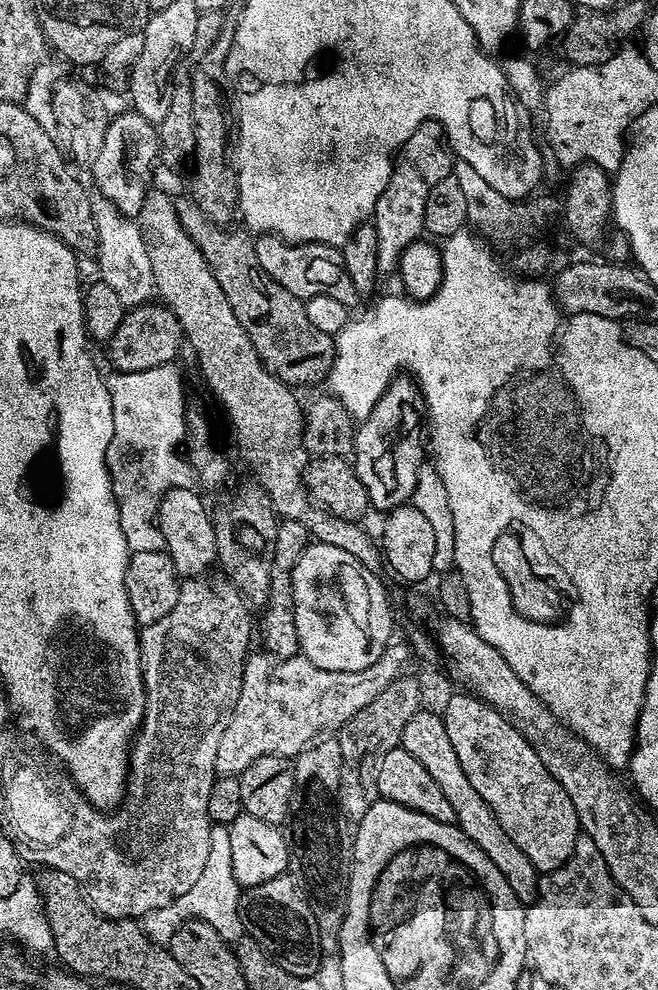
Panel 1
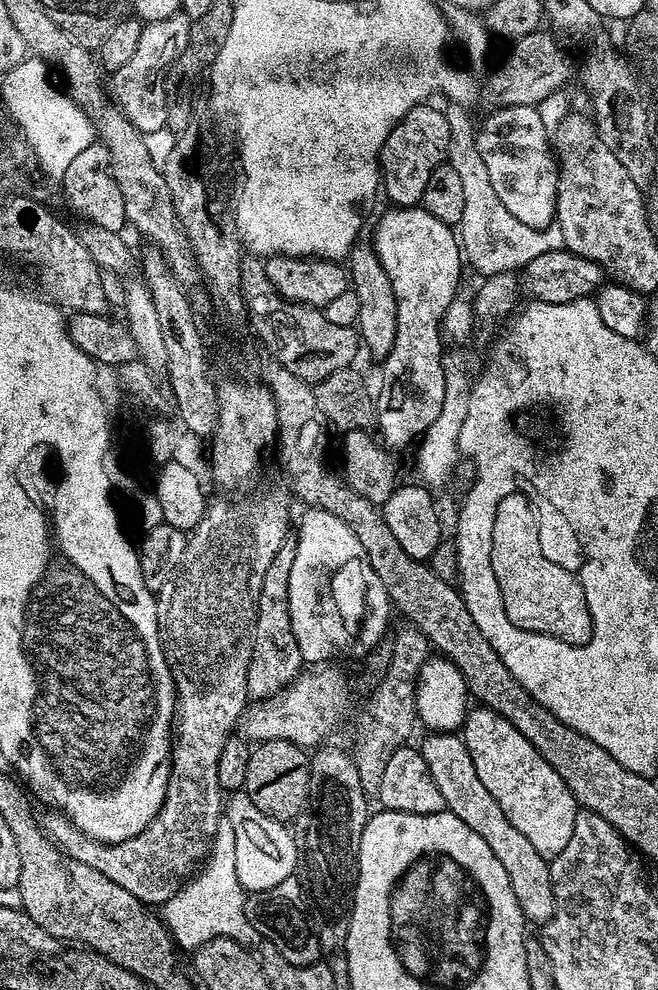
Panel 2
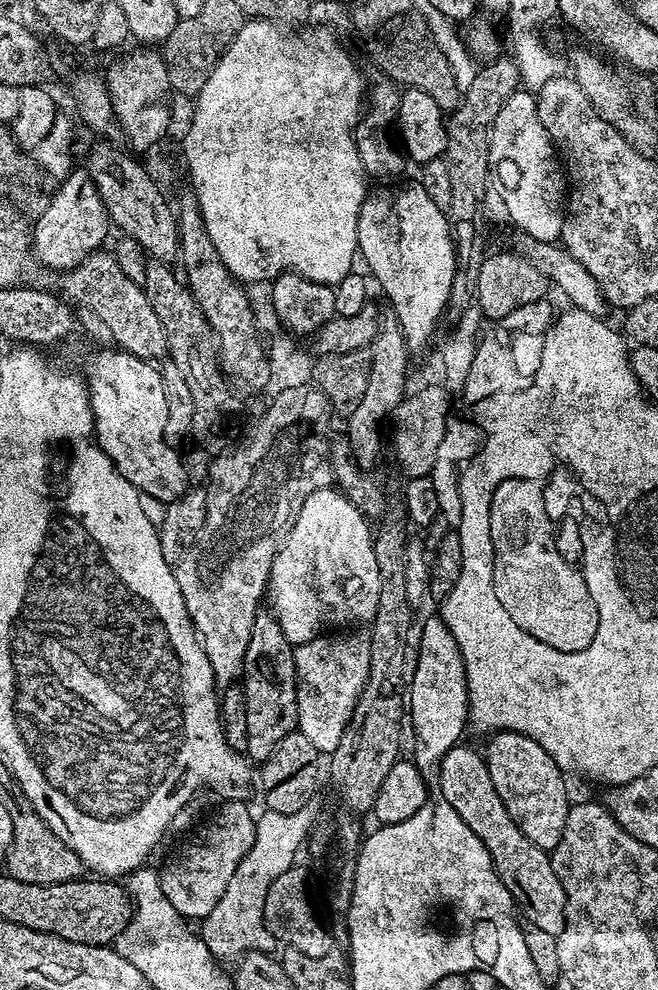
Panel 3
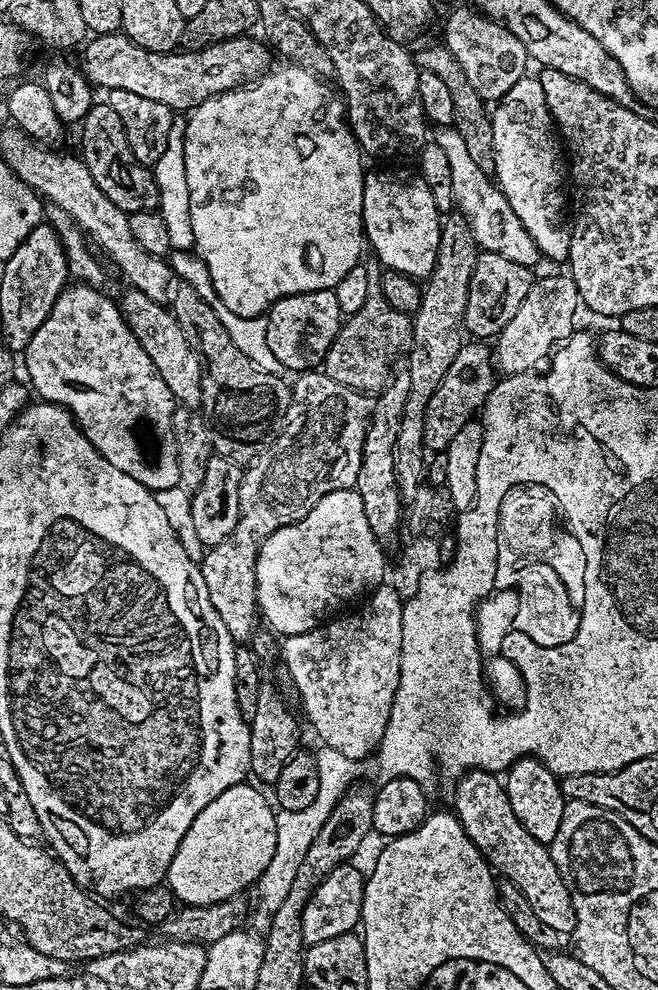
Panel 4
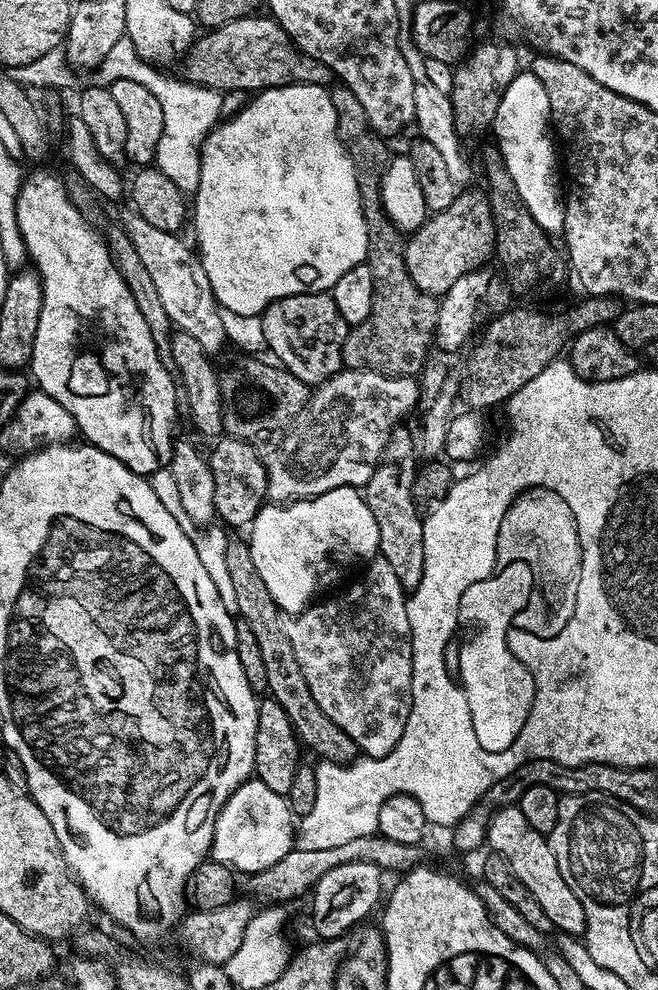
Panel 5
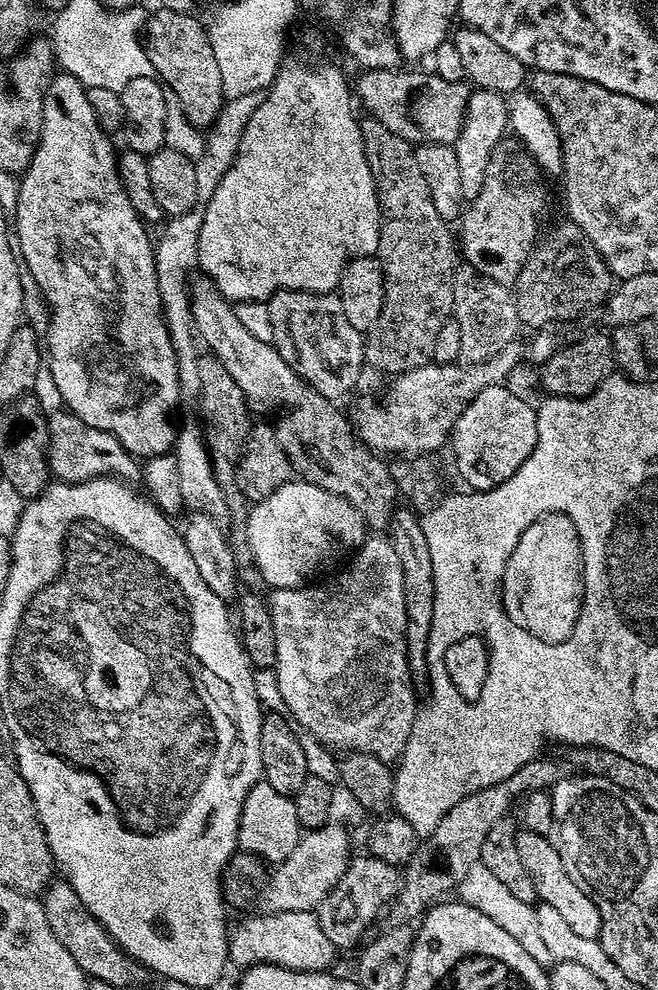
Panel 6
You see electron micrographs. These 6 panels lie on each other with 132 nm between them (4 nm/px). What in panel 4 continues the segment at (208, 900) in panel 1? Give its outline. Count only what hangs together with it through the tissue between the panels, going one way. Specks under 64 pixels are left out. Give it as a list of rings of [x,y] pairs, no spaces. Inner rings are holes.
[[[321,747],[319,751],[315,753],[318,762],[318,795],[314,797],[314,802],[310,802],[306,810],[276,812],[277,846],[274,849],[274,856],[254,885],[256,900],[254,896],[254,911],[251,913],[250,920],[251,923],[256,923],[255,931],[260,934],[267,933],[272,915],[278,910],[278,906],[282,906],[286,894],[290,894],[294,874],[298,866],[302,866],[302,858],[306,858],[306,850],[310,850],[310,842],[318,838],[322,824],[326,822],[326,818],[330,818],[330,812],[334,810],[336,803],[343,798],[349,788],[353,787],[357,779],[355,778],[357,761],[346,758],[346,754],[338,754],[338,750],[333,748]]]

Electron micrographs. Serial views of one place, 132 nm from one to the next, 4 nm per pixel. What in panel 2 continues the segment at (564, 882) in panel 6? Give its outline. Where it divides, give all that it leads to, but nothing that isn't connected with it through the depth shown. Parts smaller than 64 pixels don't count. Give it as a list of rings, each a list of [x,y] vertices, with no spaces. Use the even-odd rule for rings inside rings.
[[[432,732],[426,735],[424,744],[419,745],[420,752],[426,758],[426,766],[430,766],[430,774],[434,774],[434,782],[438,790],[442,790],[445,809],[453,812],[486,846],[494,853],[494,858],[502,862],[506,870],[506,878],[510,878],[510,886],[514,890],[514,898],[518,898],[518,906],[524,911],[525,921],[543,926],[554,914],[556,899],[552,885],[552,869],[549,861],[534,850],[534,845],[514,826],[510,826],[510,818],[502,814],[502,806],[494,802],[490,790],[478,782],[478,770],[474,770],[474,761],[470,759],[470,750],[466,750],[463,735],[456,732]]]

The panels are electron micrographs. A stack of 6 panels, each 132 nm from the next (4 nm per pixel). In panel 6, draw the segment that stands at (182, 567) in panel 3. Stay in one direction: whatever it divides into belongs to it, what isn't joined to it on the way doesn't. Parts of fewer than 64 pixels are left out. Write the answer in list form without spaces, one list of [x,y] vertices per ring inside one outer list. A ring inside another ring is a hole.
[[[513,342],[498,350],[490,358],[486,358],[481,364],[463,365],[430,363],[418,370],[402,372],[391,377],[388,389],[380,397],[364,396],[350,411],[350,423],[356,429],[356,435],[360,440],[377,454],[384,452],[396,452],[401,457],[428,456],[436,452],[440,447],[449,443],[452,428],[456,419],[462,414],[464,408],[480,390],[486,389],[491,384],[504,384],[516,368],[520,360],[519,343]]]

